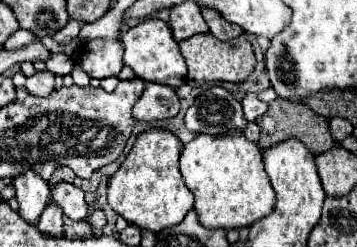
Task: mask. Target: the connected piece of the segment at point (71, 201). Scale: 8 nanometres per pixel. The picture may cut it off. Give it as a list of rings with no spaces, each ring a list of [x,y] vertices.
[[[60,181],[52,189],[52,201],[62,207],[62,211],[72,219],[72,221],[82,221],[90,213],[90,205],[84,201],[84,191],[78,189],[72,183]]]

